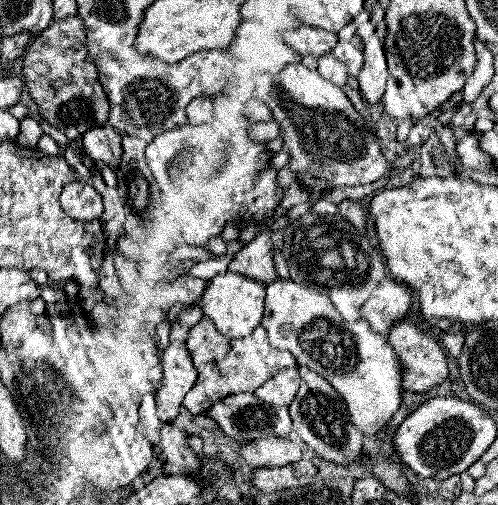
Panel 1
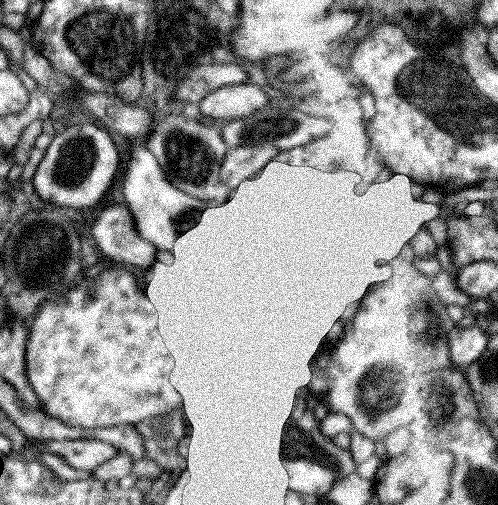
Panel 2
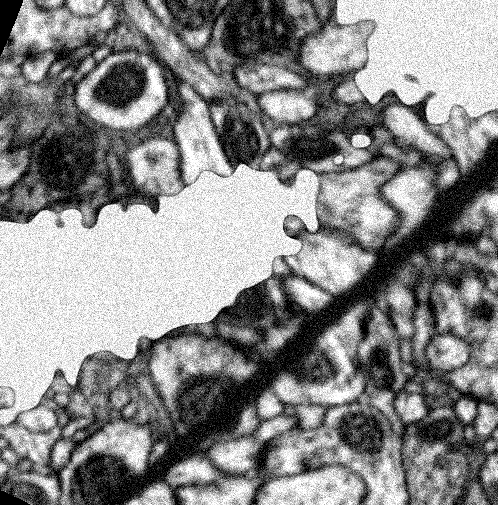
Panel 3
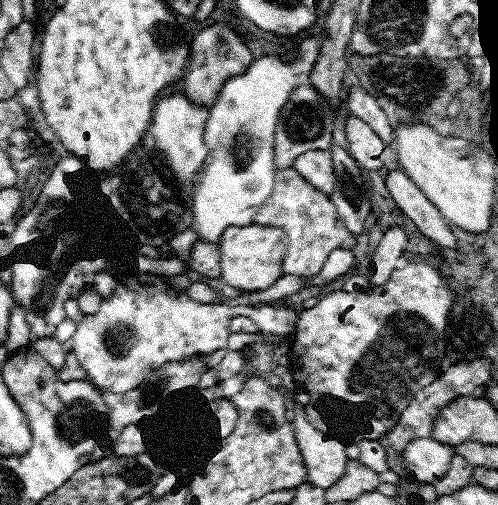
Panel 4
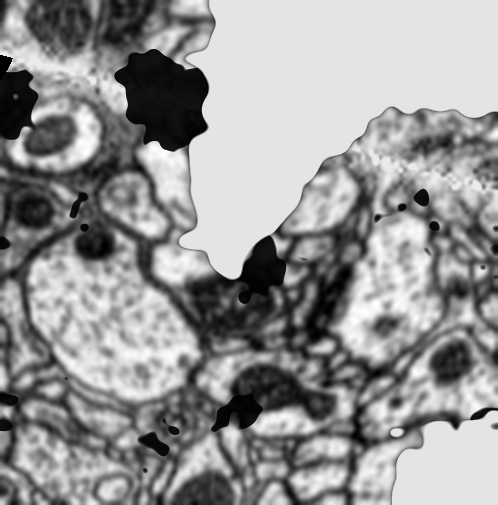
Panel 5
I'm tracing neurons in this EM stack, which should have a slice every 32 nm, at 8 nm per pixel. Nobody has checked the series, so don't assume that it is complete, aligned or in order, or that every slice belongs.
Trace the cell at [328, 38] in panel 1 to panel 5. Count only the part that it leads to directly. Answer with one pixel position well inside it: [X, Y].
[319, 448]

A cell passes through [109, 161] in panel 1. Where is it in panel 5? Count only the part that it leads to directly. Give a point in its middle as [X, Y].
[494, 309]

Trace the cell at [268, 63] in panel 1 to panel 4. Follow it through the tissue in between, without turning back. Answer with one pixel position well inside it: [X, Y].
[17, 337]

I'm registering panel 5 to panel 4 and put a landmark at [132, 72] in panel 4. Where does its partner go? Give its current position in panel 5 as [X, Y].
[115, 287]

